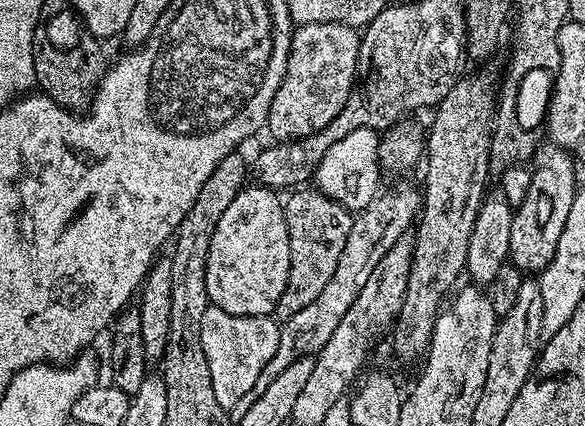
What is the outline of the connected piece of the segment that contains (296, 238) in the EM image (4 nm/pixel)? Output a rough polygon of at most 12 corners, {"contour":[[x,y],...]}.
{"contour":[[318,188],[283,206],[289,275],[280,322],[321,295],[345,251],[352,210]]}

